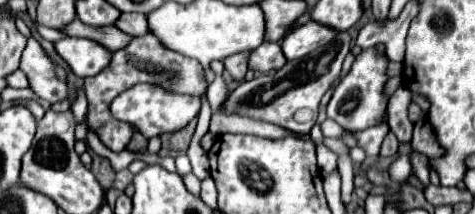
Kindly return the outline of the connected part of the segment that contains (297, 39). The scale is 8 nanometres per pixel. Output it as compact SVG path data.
M307 21L301 27L295 27L295 31L291 31L291 35L287 35L287 39L283 39L281 47L285 57L291 59L299 59L311 51L315 51L315 47L327 45L333 37L337 35L337 31L323 27L315 21Z

